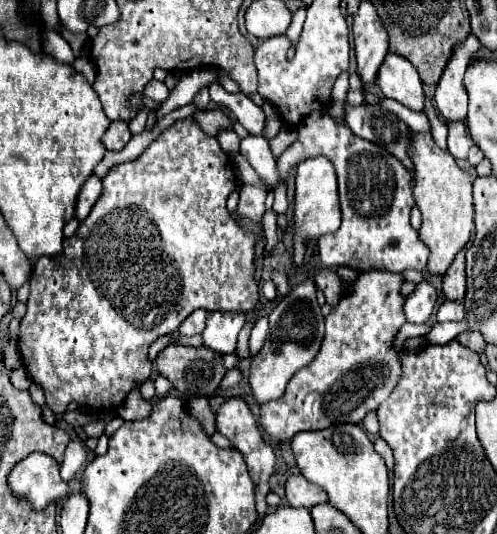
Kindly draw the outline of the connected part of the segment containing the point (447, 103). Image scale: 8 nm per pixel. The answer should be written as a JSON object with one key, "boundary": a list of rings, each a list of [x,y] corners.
{"boundary":[[[468,35],[466,41],[456,43],[450,55],[450,61],[440,77],[440,83],[436,87],[436,107],[438,111],[448,119],[466,119],[466,105],[468,105],[468,95],[464,87],[464,73],[468,65],[474,61],[476,53],[480,49],[480,41],[474,35]]]}

